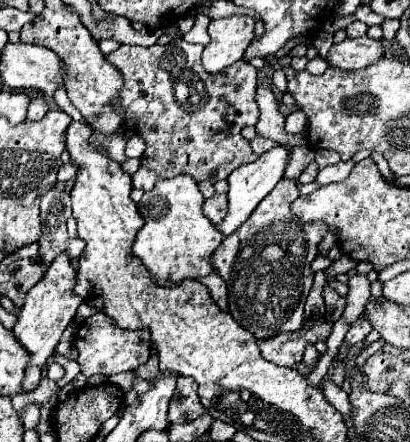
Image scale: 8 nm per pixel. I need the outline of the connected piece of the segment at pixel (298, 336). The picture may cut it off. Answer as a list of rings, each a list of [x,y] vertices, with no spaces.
[[[315,321],[315,325],[309,331],[295,331],[295,333],[281,333],[273,339],[261,341],[259,349],[263,357],[269,363],[291,367],[301,361],[301,355],[307,345],[315,345],[317,341],[327,341],[331,333],[331,323],[329,321]]]

